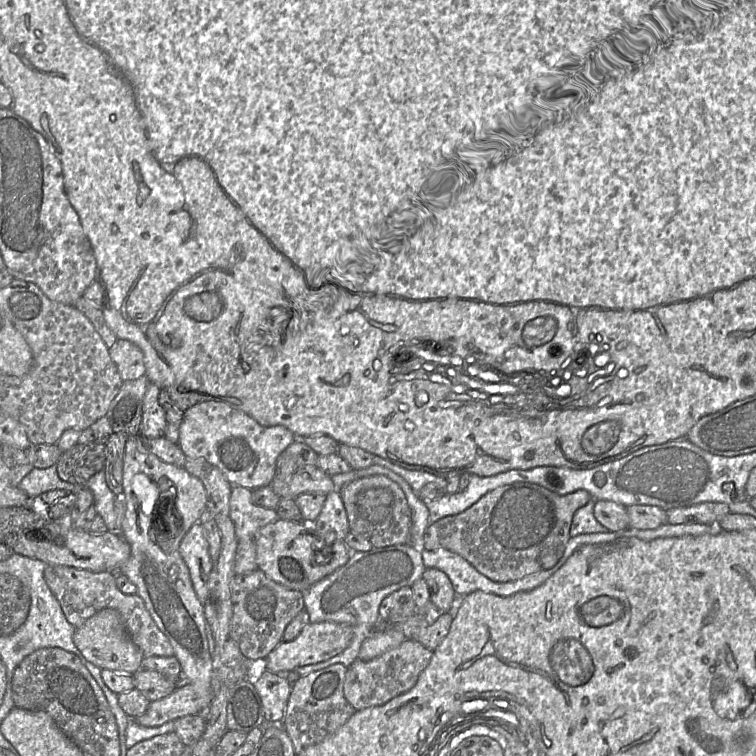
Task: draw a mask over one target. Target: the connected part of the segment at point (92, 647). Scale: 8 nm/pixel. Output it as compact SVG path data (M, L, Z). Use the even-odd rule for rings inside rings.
M105 608L76 629L73 637L74 643L83 656L100 669L108 669L134 675L142 669L144 655L133 642L122 624L122 618L117 610Z

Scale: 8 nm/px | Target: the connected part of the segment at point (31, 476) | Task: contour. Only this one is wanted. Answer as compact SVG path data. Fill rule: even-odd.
M56 463L48 468L32 468L32 470L22 479L18 486L32 499L37 501L37 506L39 499L38 497L44 492L54 489L64 489L72 494L77 492L77 487L80 487L78 484L73 484L63 480L58 474Z

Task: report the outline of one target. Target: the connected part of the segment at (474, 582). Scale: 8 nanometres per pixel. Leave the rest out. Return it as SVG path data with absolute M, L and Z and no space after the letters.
M423 550L425 566L443 571L450 579L457 597L464 597L475 591L511 596L522 591L530 591L542 585L567 558L561 558L552 568L527 575L509 582L495 582L478 572L465 558L450 550Z

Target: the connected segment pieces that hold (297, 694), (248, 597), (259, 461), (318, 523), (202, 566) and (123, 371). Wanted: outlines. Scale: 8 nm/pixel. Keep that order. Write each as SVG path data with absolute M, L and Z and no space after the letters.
M334 664L301 676L292 684L282 727L289 735L297 755L336 733L356 712L343 693L347 667Z
M260 569L236 574L231 581L233 616L230 638L236 641L242 657L265 660L282 641L287 625L303 610L305 603L301 591L292 590L275 581Z
M199 400L187 405L181 447L188 459L204 459L223 472L232 485L251 490L269 487L277 475L277 460L296 435L283 425L265 427L223 402Z
M334 490L326 495L322 511L311 525L327 543L346 537L350 528L340 492Z
M199 523L190 528L180 544L179 551L189 569L194 590L203 604L208 593L207 583L213 563L206 531Z
M117 339L109 348L109 355L122 380L133 380L145 376L144 355L134 343Z

